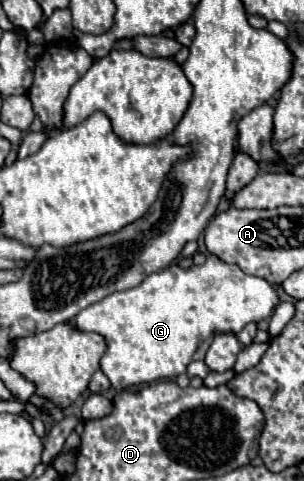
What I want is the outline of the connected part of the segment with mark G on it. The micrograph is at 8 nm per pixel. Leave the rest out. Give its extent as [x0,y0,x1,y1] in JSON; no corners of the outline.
[73,256,277,392]

